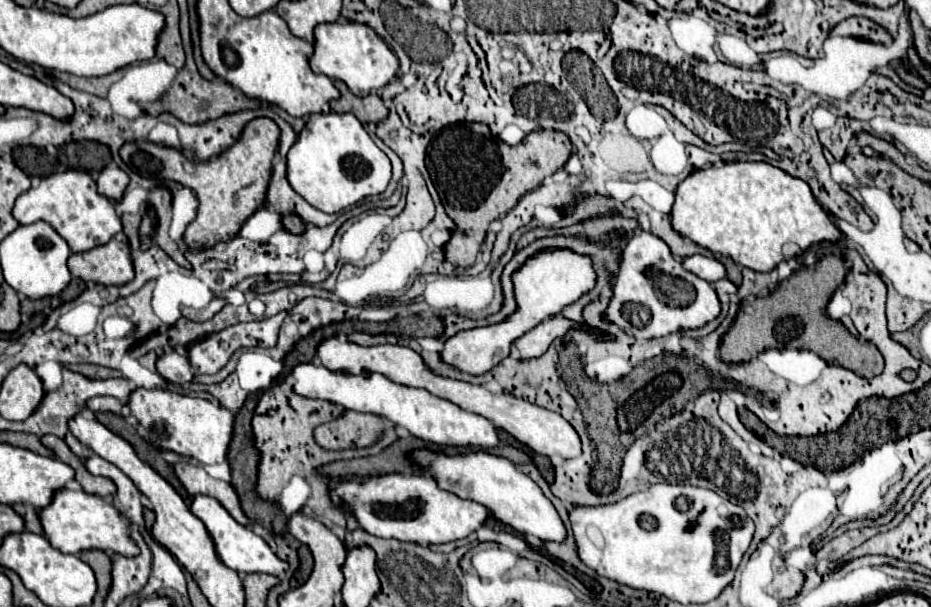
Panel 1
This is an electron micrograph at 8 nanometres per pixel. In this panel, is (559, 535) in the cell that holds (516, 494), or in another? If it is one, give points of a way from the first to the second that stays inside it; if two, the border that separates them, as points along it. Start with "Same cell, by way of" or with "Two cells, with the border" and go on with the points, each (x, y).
Same cell, by way of (517, 497)

